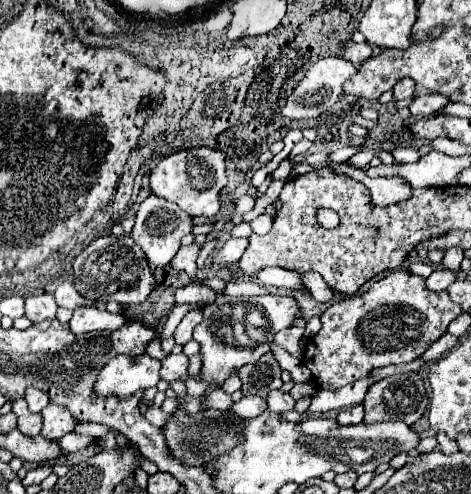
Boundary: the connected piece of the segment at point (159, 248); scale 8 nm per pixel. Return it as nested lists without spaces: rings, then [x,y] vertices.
[[[150,194],[136,212],[136,226],[132,230],[132,236],[134,236],[134,242],[146,254],[150,266],[156,268],[156,266],[166,266],[176,256],[176,252],[180,248],[180,238],[190,232],[192,232],[190,216],[178,204],[172,204],[164,198]]]

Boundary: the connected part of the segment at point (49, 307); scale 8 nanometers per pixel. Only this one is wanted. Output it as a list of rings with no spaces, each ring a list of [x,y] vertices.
[[[40,294],[26,298],[26,318],[32,322],[52,320],[56,316],[56,302],[54,294]]]

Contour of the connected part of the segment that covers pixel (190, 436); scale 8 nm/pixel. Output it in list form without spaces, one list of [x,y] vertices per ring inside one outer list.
[[[206,410],[200,412],[200,416],[184,416],[184,412],[176,412],[166,424],[164,424],[164,440],[168,444],[168,450],[176,460],[184,462],[184,466],[202,466],[208,464],[208,460],[216,460],[216,456],[230,452],[236,444],[242,444],[242,432],[244,418],[236,416],[232,410]]]

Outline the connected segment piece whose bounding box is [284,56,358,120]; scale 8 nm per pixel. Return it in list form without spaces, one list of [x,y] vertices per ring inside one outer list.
[[[320,58],[304,76],[304,80],[294,88],[294,92],[288,96],[288,102],[284,106],[284,116],[292,120],[310,120],[326,114],[342,94],[342,84],[354,76],[358,68],[354,64],[348,64],[342,58]]]

